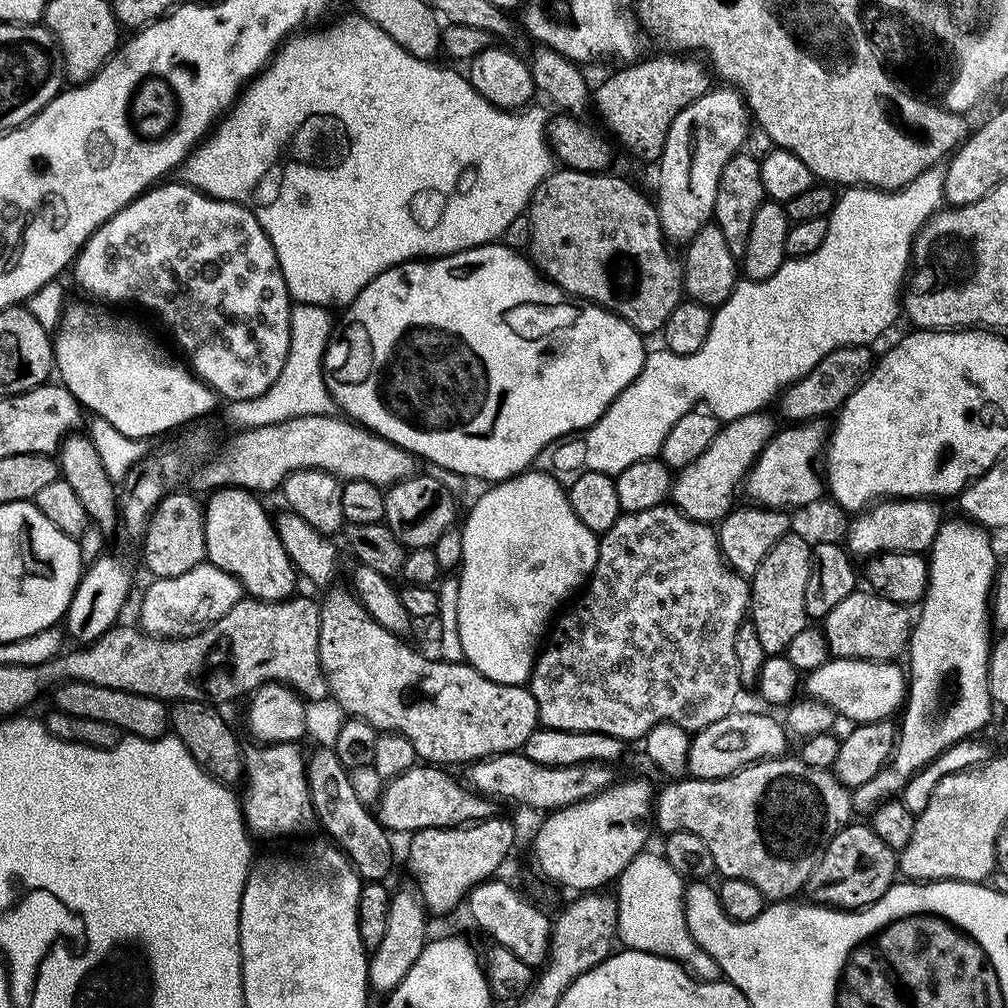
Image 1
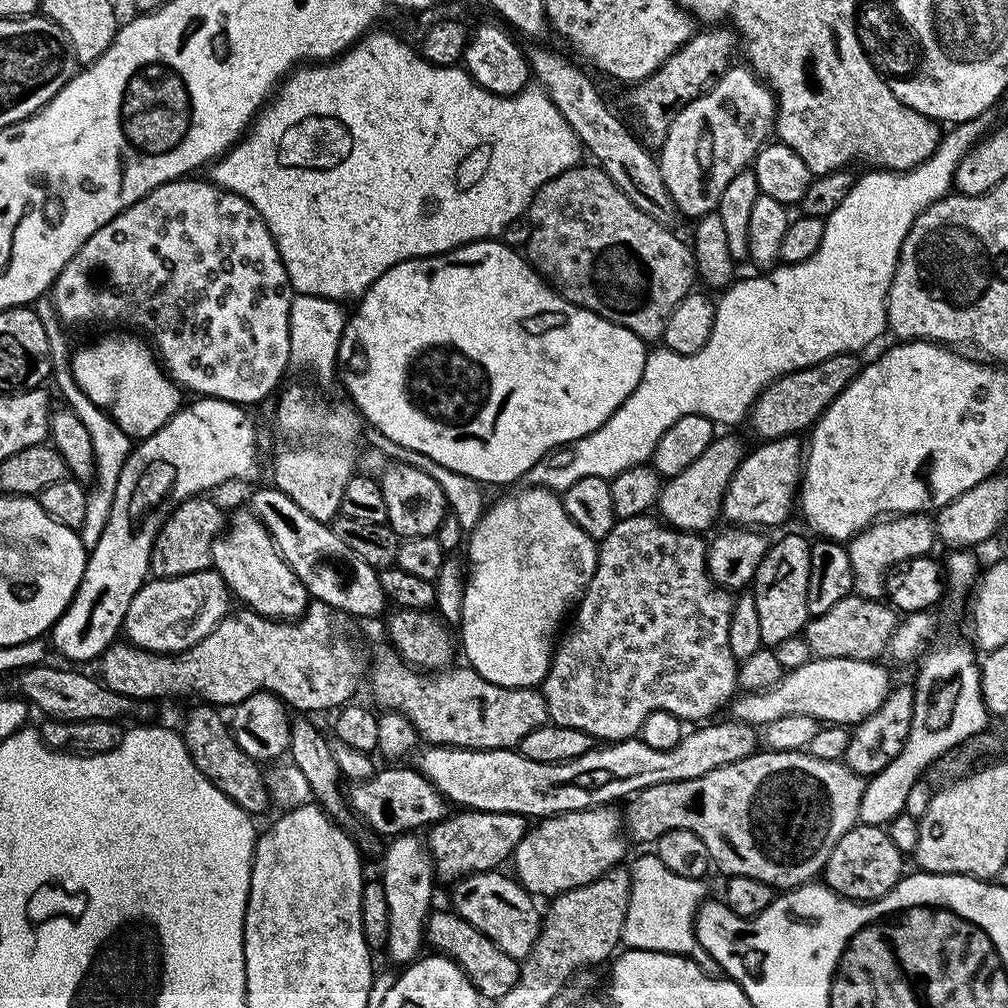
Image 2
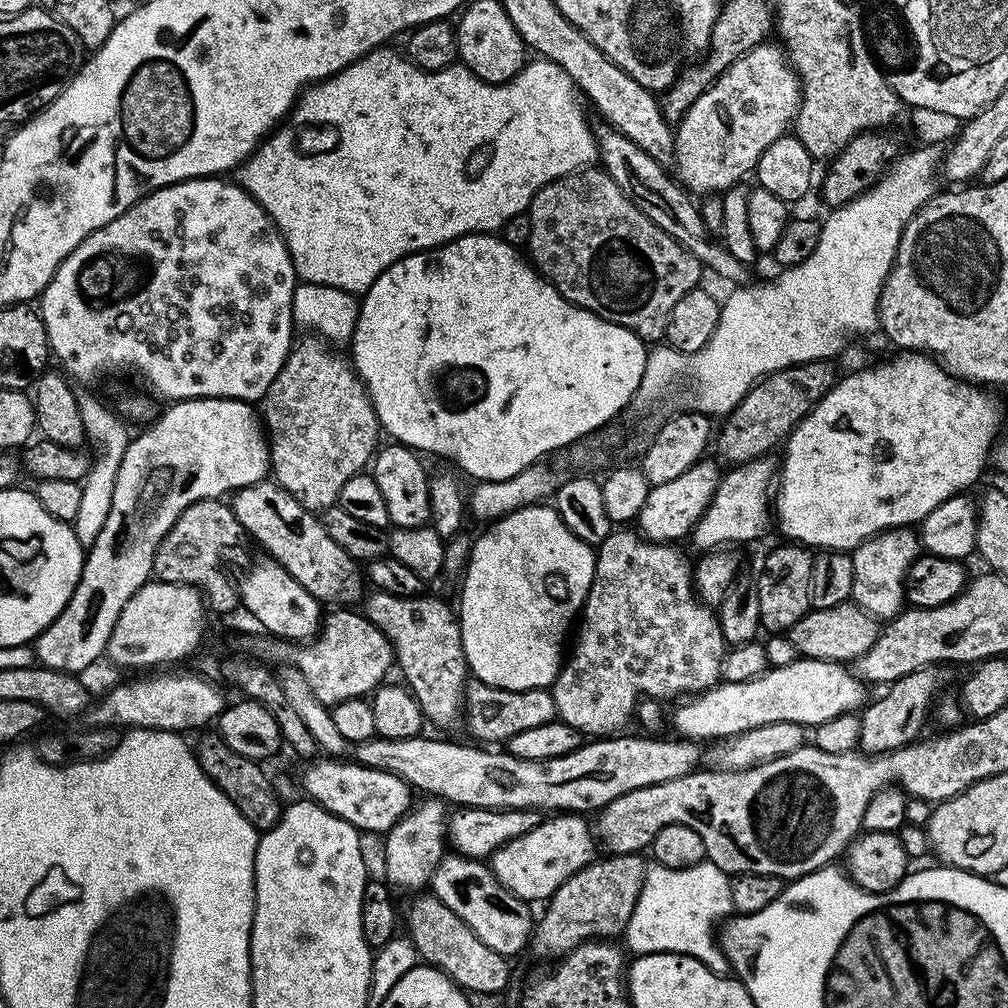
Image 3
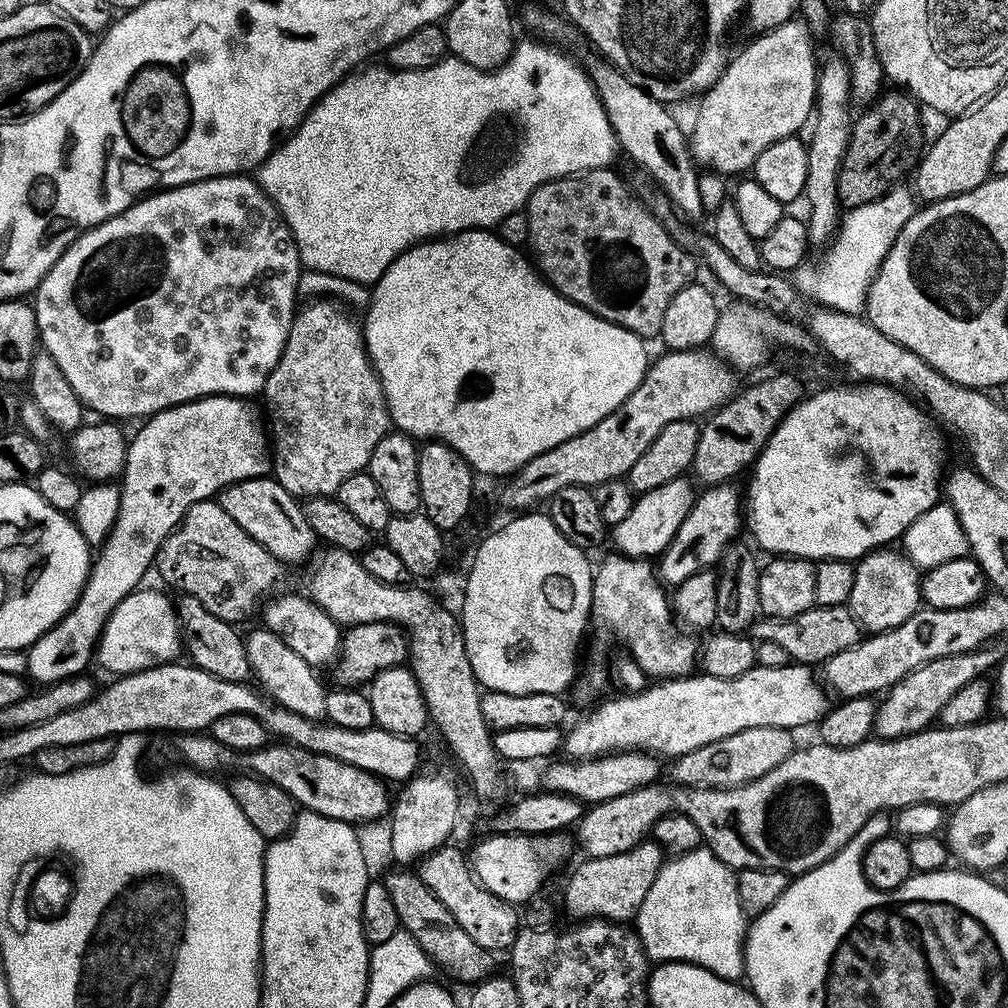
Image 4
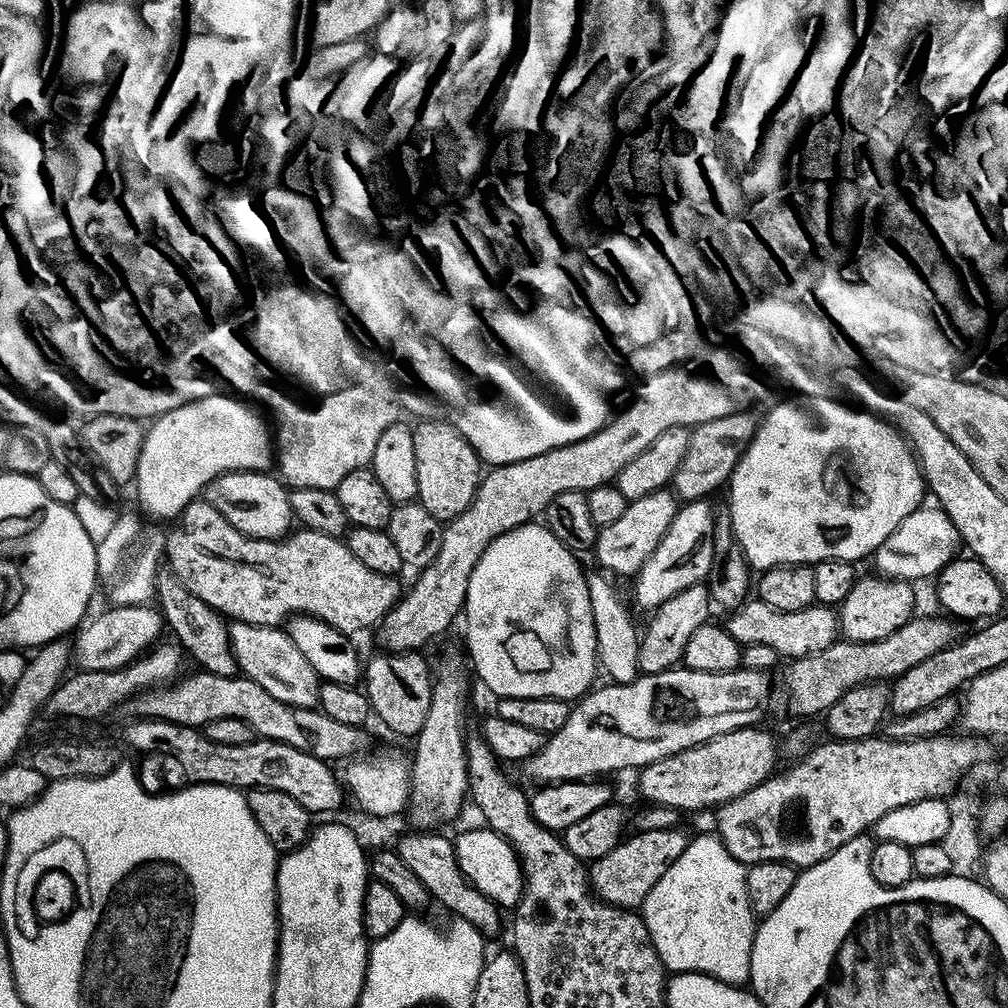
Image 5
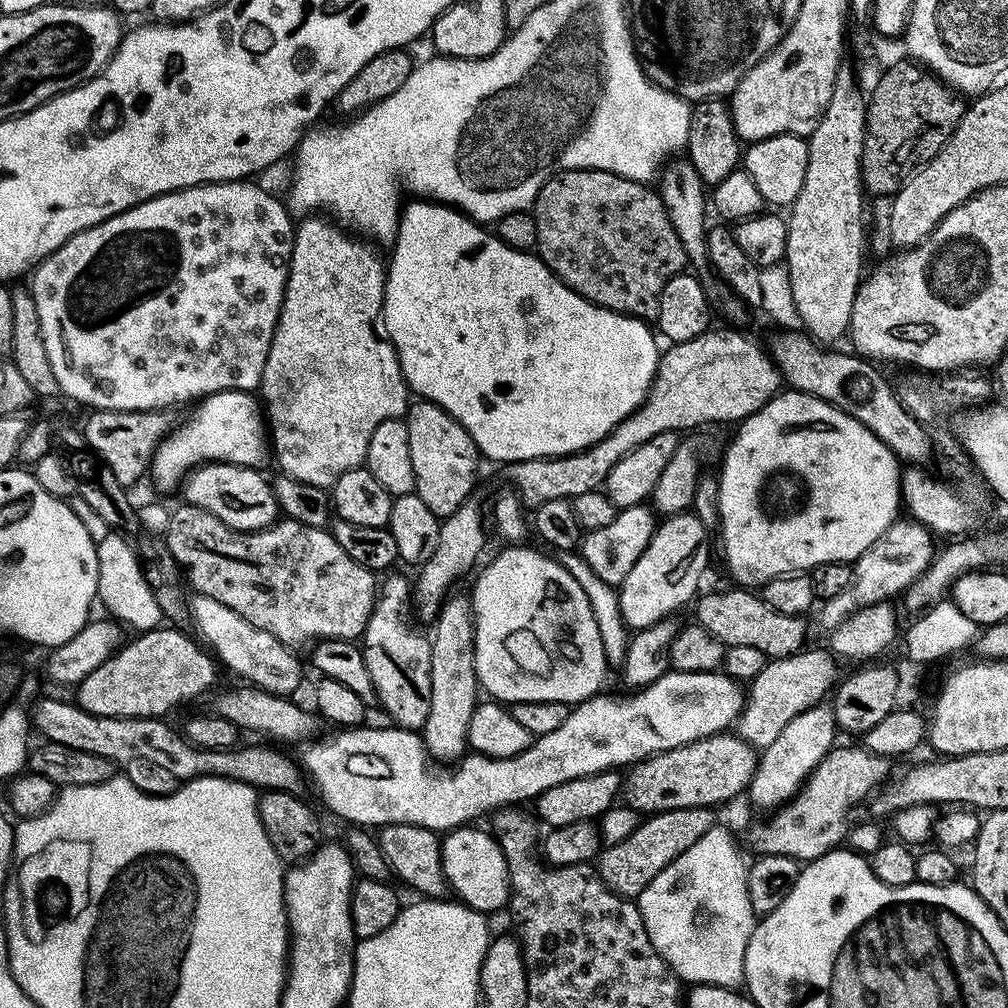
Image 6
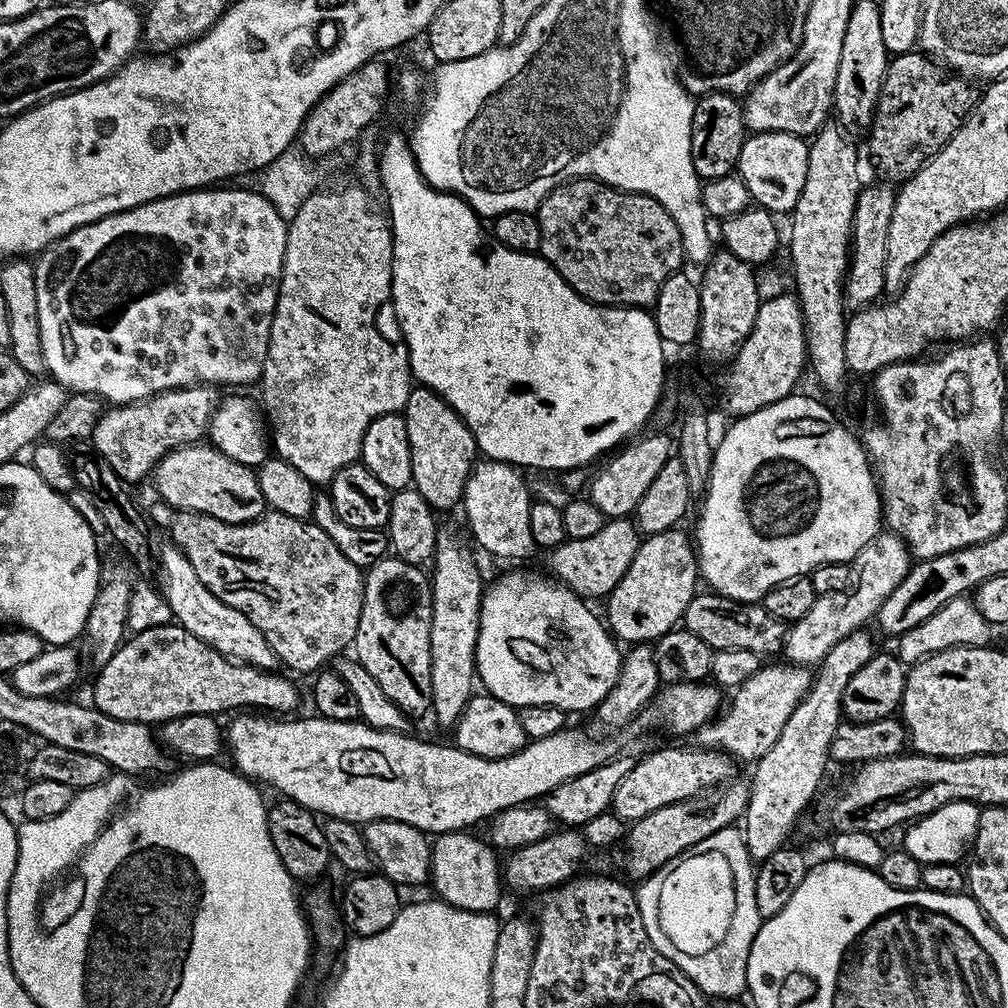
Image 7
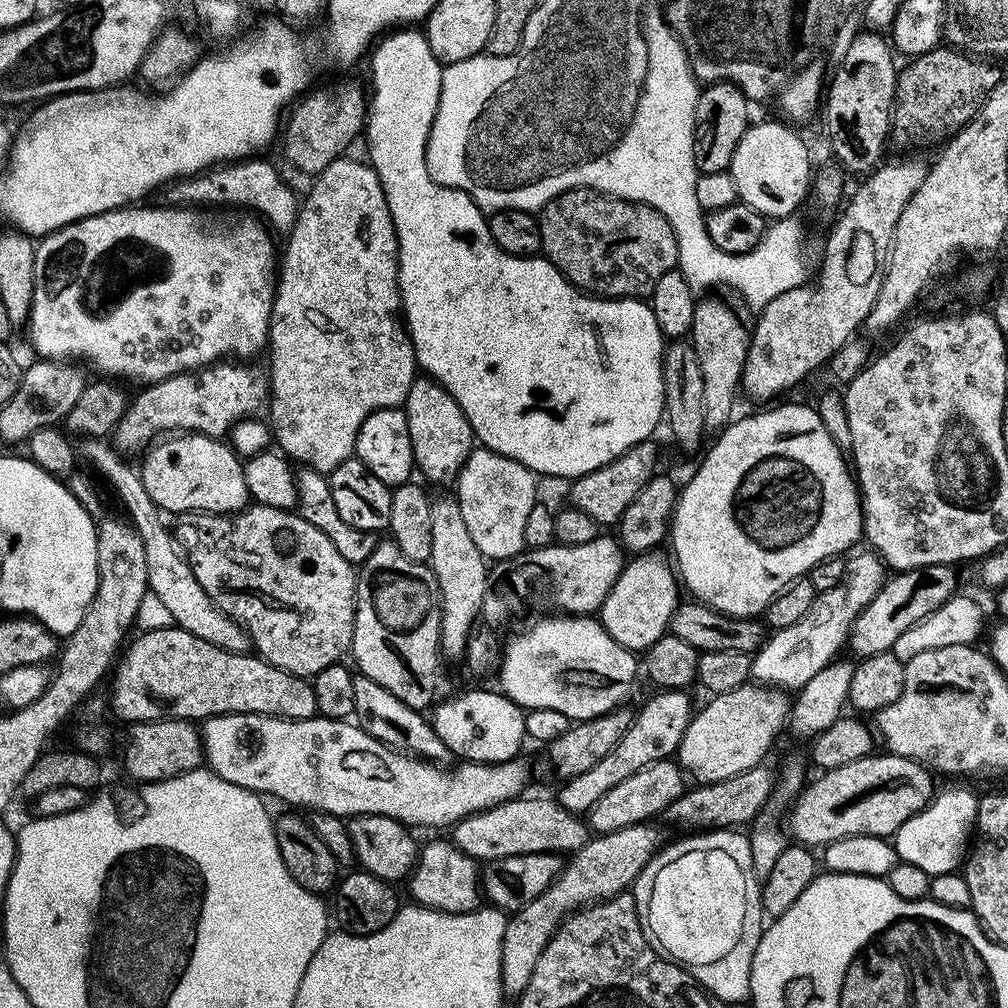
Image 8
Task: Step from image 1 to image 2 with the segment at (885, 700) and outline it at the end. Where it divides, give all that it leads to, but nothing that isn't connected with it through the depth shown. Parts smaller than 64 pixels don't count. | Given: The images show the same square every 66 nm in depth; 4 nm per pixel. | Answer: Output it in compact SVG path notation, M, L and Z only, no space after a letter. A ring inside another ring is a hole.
M810 658L802 666L785 671L779 682L765 692L737 695L731 705L731 715L753 726L786 718L786 714L806 714L824 724L855 726L874 714L889 694L888 672L882 665L854 658Z

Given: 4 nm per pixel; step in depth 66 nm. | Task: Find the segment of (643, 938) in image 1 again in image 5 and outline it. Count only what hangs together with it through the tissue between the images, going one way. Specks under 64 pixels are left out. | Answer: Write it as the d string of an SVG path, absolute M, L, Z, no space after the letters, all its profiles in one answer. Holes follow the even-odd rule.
M711 835L689 839L686 850L654 882L642 915L654 950L669 973L701 972L740 986L750 977L754 935L754 913L743 895L746 868L728 853L719 835Z

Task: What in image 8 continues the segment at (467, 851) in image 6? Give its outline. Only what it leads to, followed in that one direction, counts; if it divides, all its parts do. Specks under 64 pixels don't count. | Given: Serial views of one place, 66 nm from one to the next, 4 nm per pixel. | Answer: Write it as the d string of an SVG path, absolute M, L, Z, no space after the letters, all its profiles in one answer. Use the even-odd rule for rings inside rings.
M448 838L432 840L419 849L416 867L407 877L407 884L419 907L433 908L436 912L475 912L482 904L482 872L477 861Z

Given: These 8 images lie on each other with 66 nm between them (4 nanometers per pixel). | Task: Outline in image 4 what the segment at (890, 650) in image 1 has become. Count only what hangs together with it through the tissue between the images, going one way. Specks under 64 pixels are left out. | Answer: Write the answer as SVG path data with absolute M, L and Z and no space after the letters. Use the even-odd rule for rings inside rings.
M817 606L789 620L760 618L752 625L750 636L753 641L774 642L786 650L789 661L805 666L820 666L825 660L834 658L841 650L850 650L862 639L860 623L852 617L847 606Z

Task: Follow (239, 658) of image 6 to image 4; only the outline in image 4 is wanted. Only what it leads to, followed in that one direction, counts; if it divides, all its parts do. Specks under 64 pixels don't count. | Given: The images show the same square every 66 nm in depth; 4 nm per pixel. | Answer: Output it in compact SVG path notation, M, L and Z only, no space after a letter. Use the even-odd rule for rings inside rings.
M265 628L247 633L245 644L253 675L266 688L265 693L271 699L296 714L302 714L303 717L311 720L323 719L327 689L325 685L322 686L313 665L308 664L277 635Z

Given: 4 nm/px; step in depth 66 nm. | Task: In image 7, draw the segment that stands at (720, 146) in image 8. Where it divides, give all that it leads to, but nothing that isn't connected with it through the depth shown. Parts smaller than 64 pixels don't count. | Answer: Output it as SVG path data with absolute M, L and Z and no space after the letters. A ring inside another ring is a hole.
M709 92L695 101L690 134L690 158L701 181L733 175L740 163L742 146L746 139L744 109L741 101L728 92Z

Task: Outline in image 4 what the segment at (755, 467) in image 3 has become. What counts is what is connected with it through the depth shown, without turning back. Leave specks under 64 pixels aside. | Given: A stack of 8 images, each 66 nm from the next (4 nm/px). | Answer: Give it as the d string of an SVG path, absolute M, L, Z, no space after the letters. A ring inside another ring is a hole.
M732 482L714 484L697 495L690 514L686 514L686 520L678 526L678 534L674 534L670 546L659 557L658 575L665 585L681 584L686 578L711 569L724 549L739 537L736 535L740 528L742 532L742 492L736 486Z

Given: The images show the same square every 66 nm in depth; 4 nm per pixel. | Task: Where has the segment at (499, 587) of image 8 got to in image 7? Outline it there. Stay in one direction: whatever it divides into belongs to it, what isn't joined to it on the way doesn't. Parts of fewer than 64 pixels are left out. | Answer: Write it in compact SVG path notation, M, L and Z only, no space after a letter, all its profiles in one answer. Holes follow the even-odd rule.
M609 519L602 526L602 530L598 530L598 534L591 538L567 539L551 549L547 553L549 568L547 571L581 598L589 598L588 596L607 598L614 590L614 586L622 582L626 570L630 570L630 562L634 562L634 554L641 539L641 533L631 519Z

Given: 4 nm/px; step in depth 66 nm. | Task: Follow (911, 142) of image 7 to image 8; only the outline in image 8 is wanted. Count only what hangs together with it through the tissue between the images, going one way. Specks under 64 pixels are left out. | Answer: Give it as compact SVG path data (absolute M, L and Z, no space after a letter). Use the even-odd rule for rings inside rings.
M950 46L933 48L920 56L913 57L908 63L910 64L905 69L903 67L897 73L894 119L891 123L893 143L896 142L904 146L912 140L920 142L925 137L930 142L936 142L954 136L980 112L990 90L1004 78L1004 72L994 66L993 61L974 57Z

